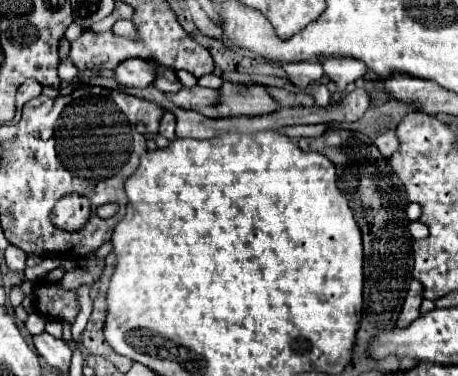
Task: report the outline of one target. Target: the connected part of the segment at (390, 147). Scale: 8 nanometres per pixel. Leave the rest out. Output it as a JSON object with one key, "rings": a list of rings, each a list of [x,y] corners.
{"rings":[[[389,130],[389,132],[381,134],[381,136],[377,136],[377,138],[375,138],[375,146],[379,148],[379,152],[381,152],[385,158],[389,158],[389,156],[397,150],[397,138],[395,138],[395,132]]]}

